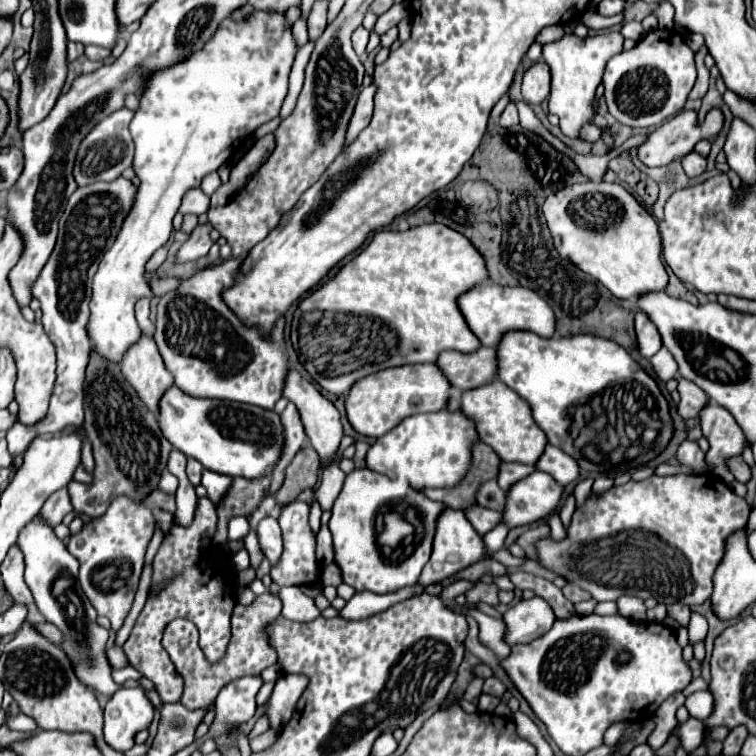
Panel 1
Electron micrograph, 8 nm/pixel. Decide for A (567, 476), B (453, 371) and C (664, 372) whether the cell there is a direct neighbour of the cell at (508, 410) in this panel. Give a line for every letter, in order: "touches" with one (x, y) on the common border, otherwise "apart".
A: touches (541, 456)
B: touches (480, 386)
C: apart

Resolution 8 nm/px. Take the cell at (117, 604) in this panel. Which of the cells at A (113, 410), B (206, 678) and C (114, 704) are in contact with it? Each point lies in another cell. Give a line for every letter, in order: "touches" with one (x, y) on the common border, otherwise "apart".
A: touches (113, 500)
B: apart
C: apart

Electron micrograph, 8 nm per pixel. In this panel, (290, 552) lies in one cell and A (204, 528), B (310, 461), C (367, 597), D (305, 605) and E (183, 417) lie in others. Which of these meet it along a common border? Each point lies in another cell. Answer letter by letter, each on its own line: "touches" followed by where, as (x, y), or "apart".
A: apart
B: touches (288, 501)
C: apart
D: touches (291, 585)
E: apart

